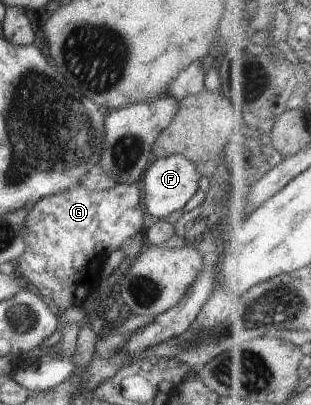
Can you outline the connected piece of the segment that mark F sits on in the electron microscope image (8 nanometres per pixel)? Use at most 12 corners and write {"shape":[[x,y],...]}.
{"shape":[[182,155],[153,158],[142,173],[148,221],[183,208],[201,174]]}

